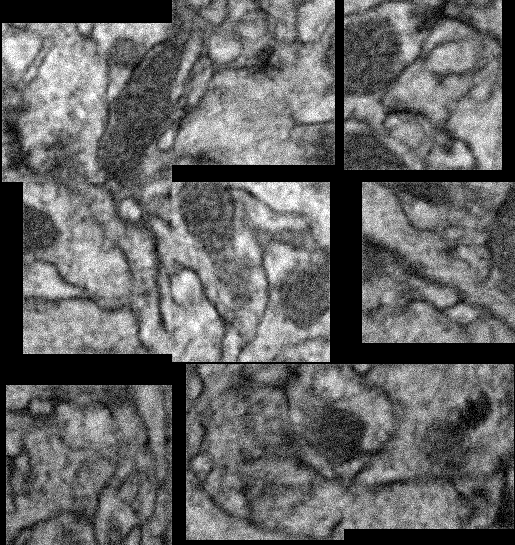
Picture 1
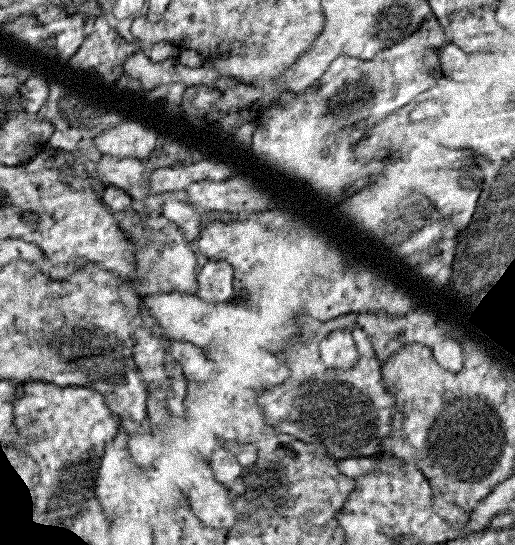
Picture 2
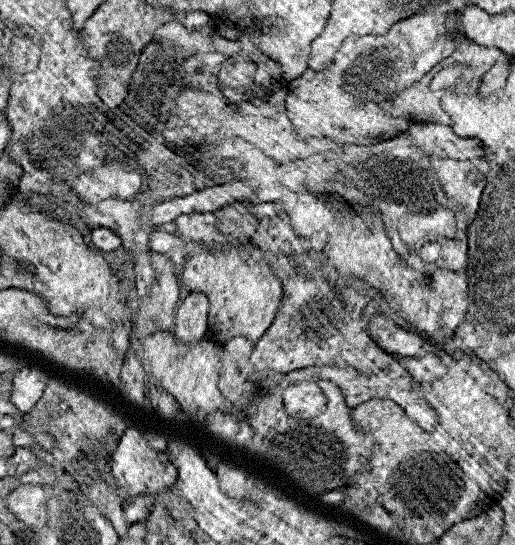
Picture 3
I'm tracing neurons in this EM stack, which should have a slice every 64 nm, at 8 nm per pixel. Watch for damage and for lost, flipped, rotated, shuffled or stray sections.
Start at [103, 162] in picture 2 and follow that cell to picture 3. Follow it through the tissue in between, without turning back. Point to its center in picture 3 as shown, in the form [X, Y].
[124, 216]

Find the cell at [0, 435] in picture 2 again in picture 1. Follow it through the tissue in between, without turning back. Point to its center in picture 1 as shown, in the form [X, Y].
[11, 443]

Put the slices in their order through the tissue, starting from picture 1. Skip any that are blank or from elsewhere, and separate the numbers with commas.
1, 3, 2

